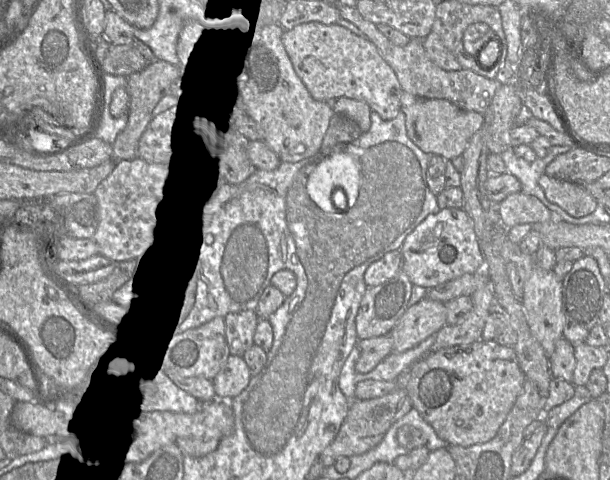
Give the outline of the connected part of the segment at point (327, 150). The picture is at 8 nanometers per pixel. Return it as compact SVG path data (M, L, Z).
M335 114L329 123L327 132L323 138L320 153L329 156L338 148L358 139L362 134L359 125L351 118Z

